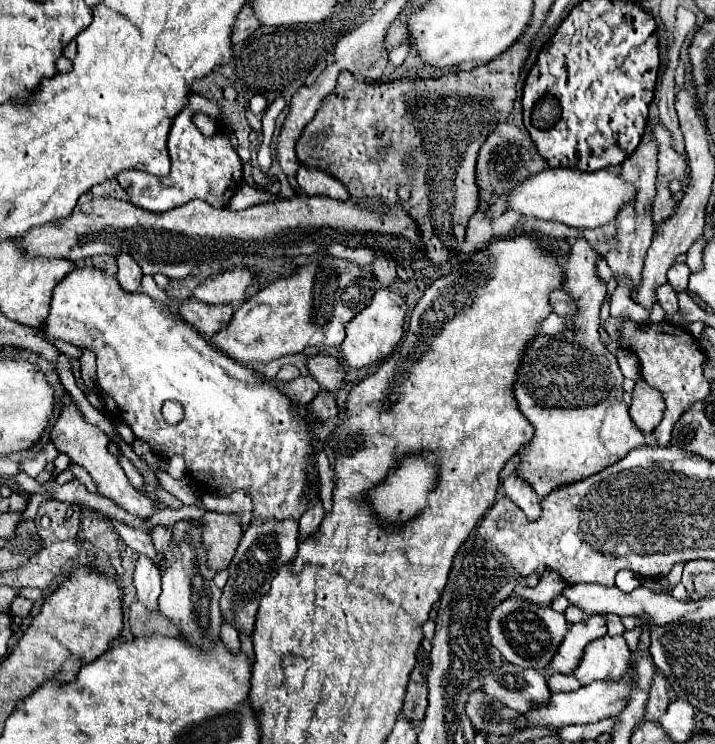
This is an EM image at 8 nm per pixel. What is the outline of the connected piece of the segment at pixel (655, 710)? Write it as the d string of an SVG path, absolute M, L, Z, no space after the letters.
M656 667L655 680L651 682L651 688L649 688L649 700L647 700L647 706L645 706L643 722L649 720L649 722L657 724L659 718L667 712L667 706L669 706L667 680L665 680L665 674Z

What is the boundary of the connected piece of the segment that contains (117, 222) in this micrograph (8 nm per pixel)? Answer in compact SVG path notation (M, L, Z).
M83 194L71 216L33 226L21 238L23 252L43 258L65 258L81 262L97 254L133 254L143 274L165 274L169 278L189 276L201 262L227 260L233 254L257 256L301 256L315 254L319 248L329 248L331 256L345 258L359 266L371 266L375 254L391 258L399 266L429 264L427 250L419 242L415 222L407 214L375 214L351 200L341 202L327 196L295 196L291 200L277 200L257 204L239 212L227 208L213 208L203 200L191 200L167 212L147 212L131 202Z

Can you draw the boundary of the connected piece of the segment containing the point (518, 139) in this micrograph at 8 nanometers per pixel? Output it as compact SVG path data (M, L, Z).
M509 122L499 124L495 132L481 146L479 158L477 158L479 200L487 204L487 216L489 218L501 216L507 210L507 192L545 168L547 168L547 162L537 154L535 144L531 142L527 132L519 130L515 124L509 124Z

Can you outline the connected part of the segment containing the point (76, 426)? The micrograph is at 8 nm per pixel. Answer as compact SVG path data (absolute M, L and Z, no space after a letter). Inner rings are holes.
M65 394L63 402L65 402L65 408L63 408L59 420L55 422L53 432L51 432L51 440L53 440L55 448L57 448L61 454L67 454L73 464L83 466L83 468L91 474L91 478L93 478L93 482L95 482L99 494L103 494L105 498L113 500L119 508L123 508L123 510L127 510L129 514L139 516L139 518L149 518L151 514L155 514L155 512L159 510L157 502L151 500L145 492L133 488L131 482L127 480L123 468L119 466L117 456L109 454L109 448L107 448L107 446L109 446L107 434L101 432L97 426L89 424L89 422L83 418L83 414L77 410L77 406L73 404L73 400L71 400L69 394Z

